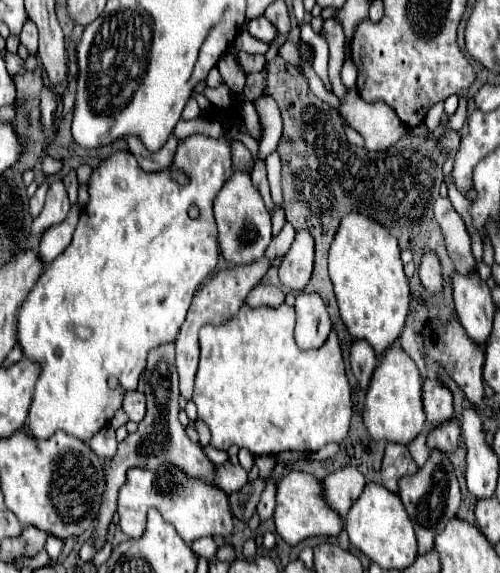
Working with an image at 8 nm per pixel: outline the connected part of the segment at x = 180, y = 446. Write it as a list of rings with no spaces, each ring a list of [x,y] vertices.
[[[164,345],[148,357],[148,367],[144,371],[144,393],[146,393],[146,417],[140,421],[136,433],[128,435],[120,445],[118,453],[112,457],[112,467],[106,471],[106,493],[100,507],[100,523],[98,523],[98,539],[100,545],[106,543],[106,527],[112,521],[112,513],[116,511],[116,493],[122,487],[126,471],[132,467],[142,467],[150,471],[158,471],[160,467],[180,467],[192,479],[204,479],[208,485],[216,487],[216,469],[210,459],[204,455],[198,443],[192,443],[184,427],[178,423],[178,375],[174,367],[174,345]]]

